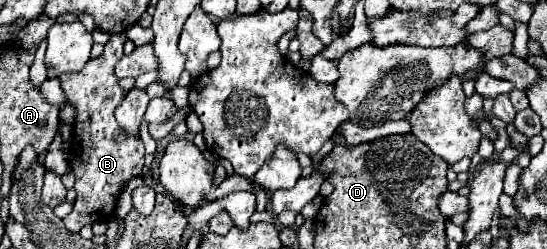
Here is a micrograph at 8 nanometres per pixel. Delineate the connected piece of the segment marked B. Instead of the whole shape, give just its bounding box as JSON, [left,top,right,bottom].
[59,33,145,232]

